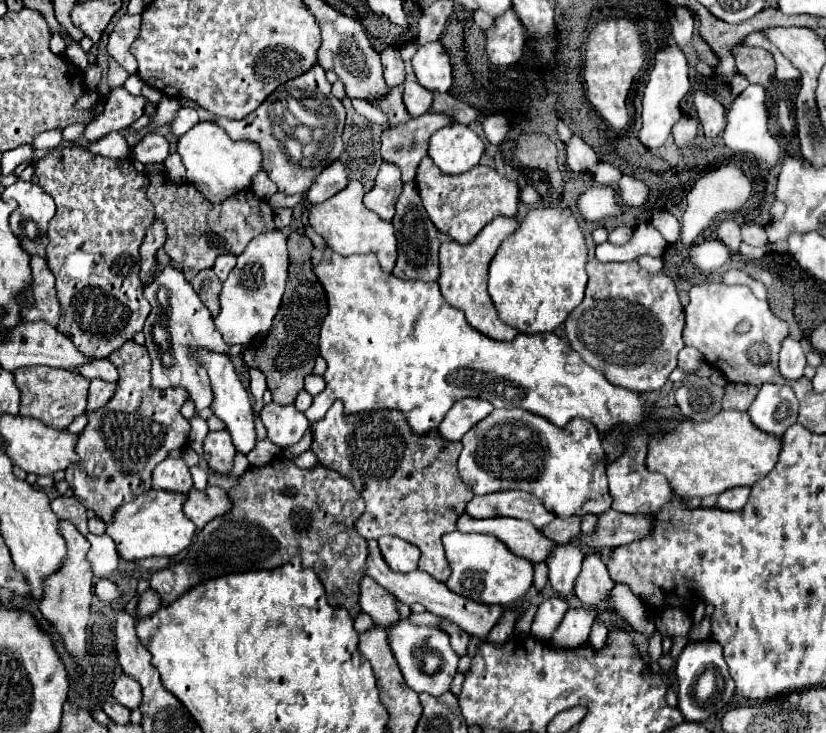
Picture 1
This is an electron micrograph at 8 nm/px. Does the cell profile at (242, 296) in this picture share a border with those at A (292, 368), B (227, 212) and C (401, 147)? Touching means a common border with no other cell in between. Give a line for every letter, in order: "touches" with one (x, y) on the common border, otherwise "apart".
A: touches (282, 296)
B: touches (252, 238)
C: apart

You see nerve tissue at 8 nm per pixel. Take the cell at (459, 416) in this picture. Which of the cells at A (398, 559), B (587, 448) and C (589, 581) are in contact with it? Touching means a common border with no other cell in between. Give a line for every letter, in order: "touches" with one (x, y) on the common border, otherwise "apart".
A: apart
B: touches (477, 423)
C: apart

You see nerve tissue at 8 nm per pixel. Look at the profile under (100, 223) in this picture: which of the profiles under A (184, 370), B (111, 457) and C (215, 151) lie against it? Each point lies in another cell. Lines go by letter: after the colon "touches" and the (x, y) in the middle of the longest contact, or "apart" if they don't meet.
A: touches (149, 304)
B: touches (119, 347)
C: apart

